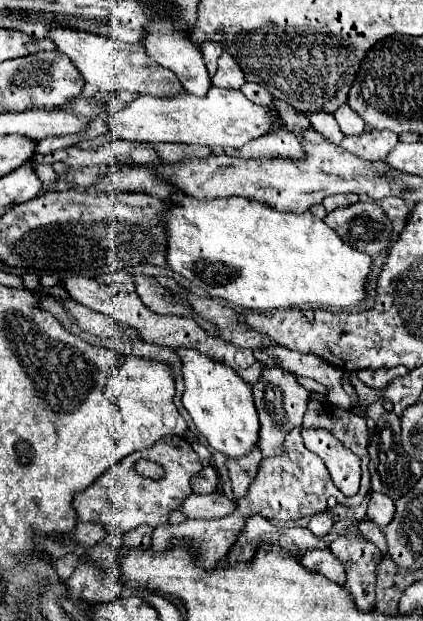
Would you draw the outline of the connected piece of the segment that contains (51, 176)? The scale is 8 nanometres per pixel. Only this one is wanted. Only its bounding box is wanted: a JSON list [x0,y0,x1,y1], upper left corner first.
[35,165,56,195]

